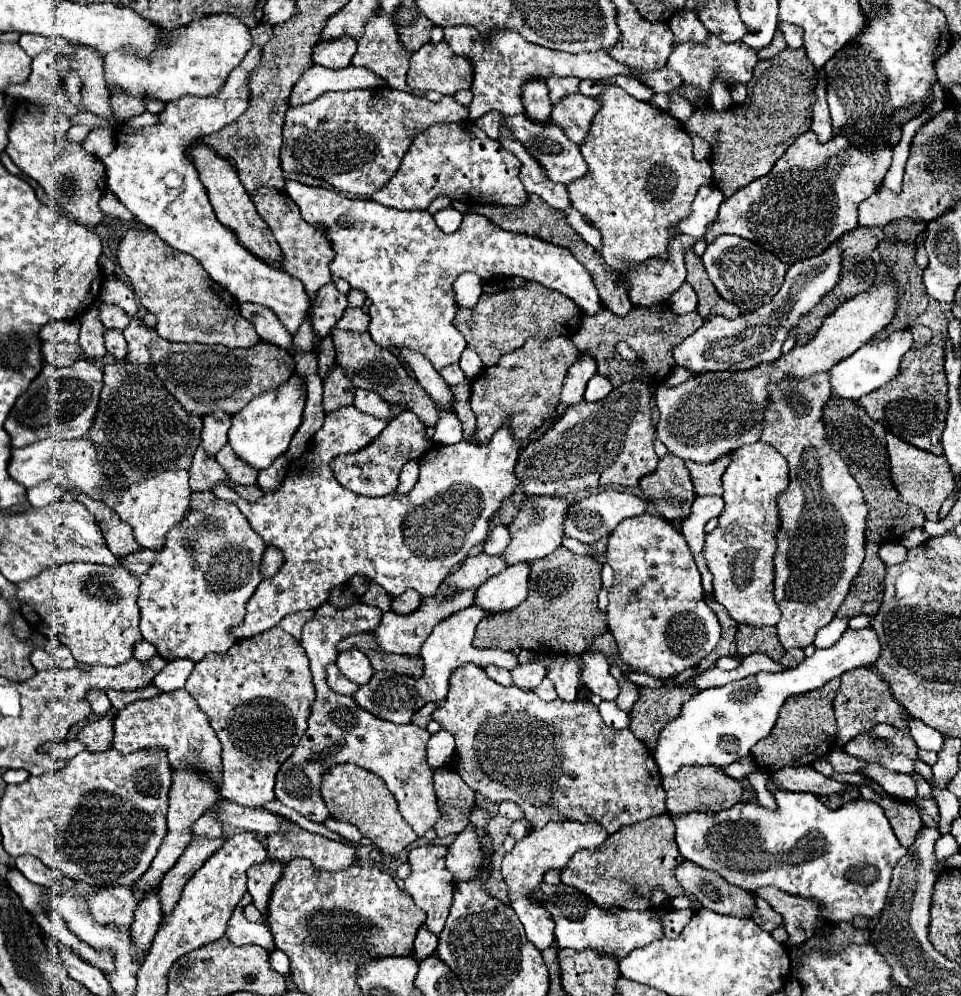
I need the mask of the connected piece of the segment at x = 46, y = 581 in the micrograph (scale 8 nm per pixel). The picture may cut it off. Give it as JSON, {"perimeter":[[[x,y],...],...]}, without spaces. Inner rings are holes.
{"perimeter":[[[63,564],[57,570],[45,570],[39,578],[17,584],[17,598],[21,602],[21,612],[29,626],[49,638],[59,640],[67,646],[77,662],[83,664],[103,664],[121,666],[131,658],[131,646],[141,640],[139,634],[139,606],[137,606],[137,586],[139,580],[129,574],[127,568],[107,568],[99,564]],[[103,578],[103,584],[91,590],[91,580]],[[111,586],[115,598],[105,598],[103,590]],[[59,618],[59,626],[55,626]]]}

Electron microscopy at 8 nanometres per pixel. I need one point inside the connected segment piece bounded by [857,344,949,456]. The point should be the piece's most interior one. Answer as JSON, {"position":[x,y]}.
{"position":[914,406]}

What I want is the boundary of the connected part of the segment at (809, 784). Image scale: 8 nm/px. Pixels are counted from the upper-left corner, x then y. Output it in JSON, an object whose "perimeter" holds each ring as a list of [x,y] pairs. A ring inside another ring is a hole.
{"perimeter":[[[787,766],[787,768],[771,774],[771,782],[781,790],[813,792],[817,796],[825,796],[825,794],[833,794],[833,792],[843,790],[841,782],[835,782],[833,778],[819,774],[811,766],[797,766],[797,768]]]}

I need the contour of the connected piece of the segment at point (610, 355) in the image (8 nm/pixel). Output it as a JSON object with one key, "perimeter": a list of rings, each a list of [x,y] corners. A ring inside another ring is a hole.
{"perimeter":[[[665,302],[655,304],[651,308],[633,306],[631,312],[623,318],[615,316],[615,314],[611,314],[611,310],[603,308],[595,316],[583,316],[579,330],[571,338],[575,338],[573,342],[581,352],[589,352],[597,358],[599,374],[605,376],[613,384],[613,388],[619,388],[621,384],[631,382],[631,380],[659,386],[675,366],[675,362],[671,358],[671,350],[677,344],[681,344],[687,336],[691,336],[697,328],[701,328],[701,324],[703,324],[703,320],[699,318],[699,314],[695,310],[689,314],[677,316],[675,312],[671,312],[669,304],[665,304]],[[621,340],[629,342],[631,350],[637,352],[635,362],[627,362],[615,352],[615,344]]]}

